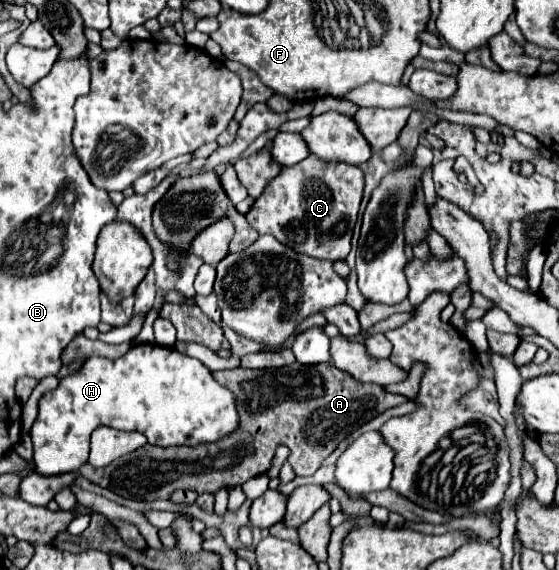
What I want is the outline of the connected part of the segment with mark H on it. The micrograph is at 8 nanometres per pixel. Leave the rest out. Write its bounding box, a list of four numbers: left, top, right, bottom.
[31,343,239,475]

